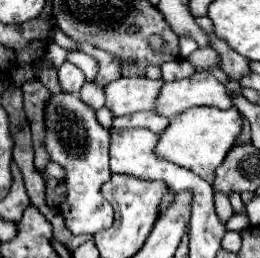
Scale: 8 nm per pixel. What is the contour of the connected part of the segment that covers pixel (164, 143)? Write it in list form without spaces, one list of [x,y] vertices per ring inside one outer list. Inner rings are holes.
[[[234,106],[228,110],[192,108],[170,120],[168,128],[158,138],[154,154],[160,156],[162,160],[168,160],[172,164],[192,170],[194,174],[198,174],[200,178],[204,178],[206,182],[212,184],[216,168],[222,164],[224,156],[236,142],[240,130],[242,130],[242,118]]]

